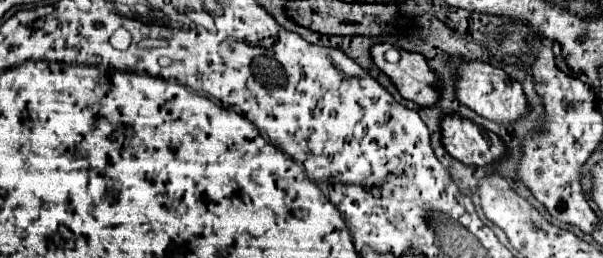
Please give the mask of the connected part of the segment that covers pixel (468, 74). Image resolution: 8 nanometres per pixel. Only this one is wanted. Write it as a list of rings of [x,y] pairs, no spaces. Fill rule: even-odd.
[[[468,61],[468,63],[460,65],[458,73],[456,73],[456,81],[454,81],[454,91],[462,105],[470,107],[480,117],[486,117],[496,123],[514,123],[528,111],[526,95],[524,95],[520,83],[514,81],[512,77],[508,77],[502,69],[492,67],[484,61]]]

